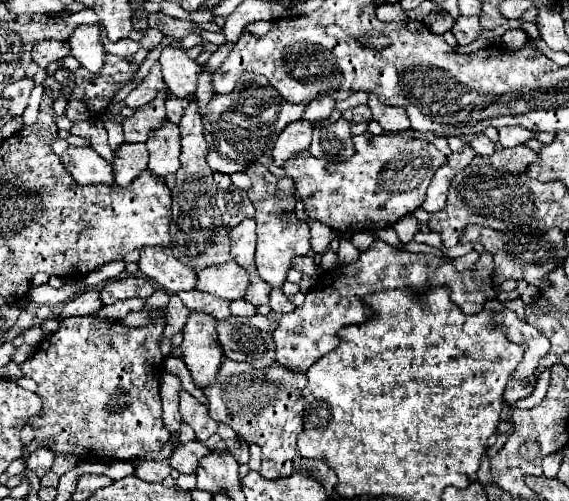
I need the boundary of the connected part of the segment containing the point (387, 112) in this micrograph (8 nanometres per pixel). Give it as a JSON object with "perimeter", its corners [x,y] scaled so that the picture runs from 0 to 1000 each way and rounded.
{"perimeter":[[[649,188],[649,216],[656,224],[656,240],[670,248],[670,255],[677,263],[715,263],[722,259],[722,244],[719,232],[708,216],[694,216],[694,212],[677,212],[663,200],[659,188]]]}

